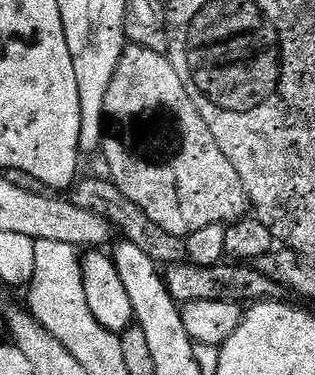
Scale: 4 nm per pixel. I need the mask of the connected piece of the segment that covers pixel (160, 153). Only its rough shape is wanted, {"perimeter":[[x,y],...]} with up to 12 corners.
{"perimeter":[[125,47],[107,175],[181,238],[249,215],[165,53]]}

